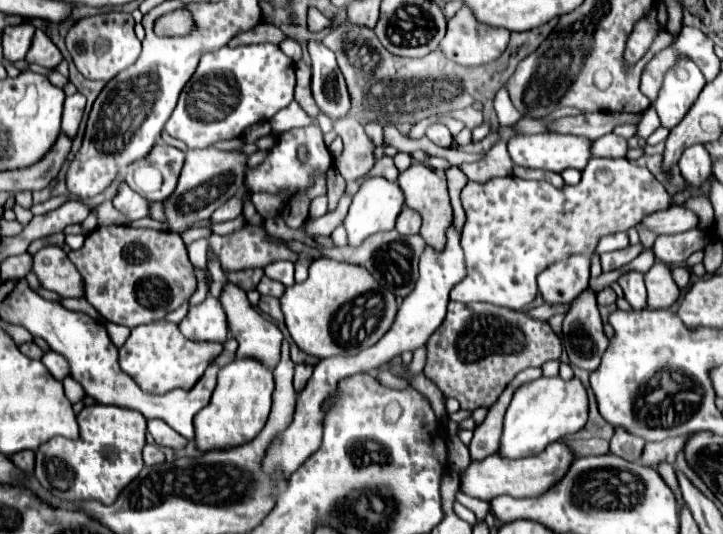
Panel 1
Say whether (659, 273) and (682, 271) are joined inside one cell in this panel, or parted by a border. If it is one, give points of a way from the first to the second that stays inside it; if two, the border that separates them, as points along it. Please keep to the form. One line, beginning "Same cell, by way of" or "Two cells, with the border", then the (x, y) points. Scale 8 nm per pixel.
Two cells, with the border (671, 267), (672, 276), (674, 277), (676, 284), (683, 291)

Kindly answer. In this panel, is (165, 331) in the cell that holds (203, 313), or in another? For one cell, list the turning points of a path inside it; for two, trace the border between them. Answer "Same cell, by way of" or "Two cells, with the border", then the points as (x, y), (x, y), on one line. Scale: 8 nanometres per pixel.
Two cells, with the border (179, 324), (180, 332), (182, 332), (183, 337), (188, 338), (188, 340), (196, 342), (219, 342), (223, 345)

